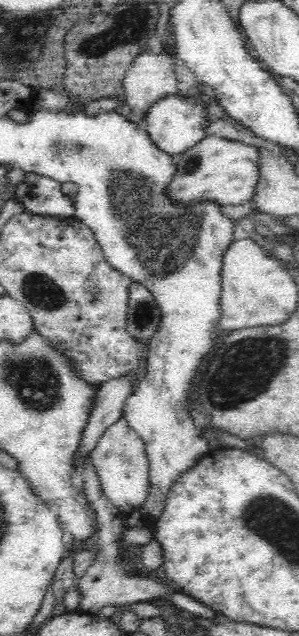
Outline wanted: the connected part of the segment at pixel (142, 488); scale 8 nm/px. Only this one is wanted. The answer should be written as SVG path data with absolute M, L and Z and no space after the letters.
M120 417L118 422L106 429L98 446L91 453L91 466L96 470L102 492L120 512L122 518L144 508L144 504L150 498L150 461L145 442L138 437L138 433L124 417Z

